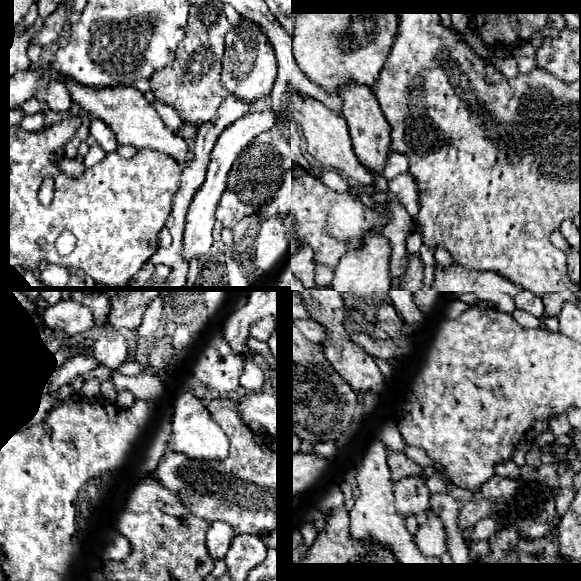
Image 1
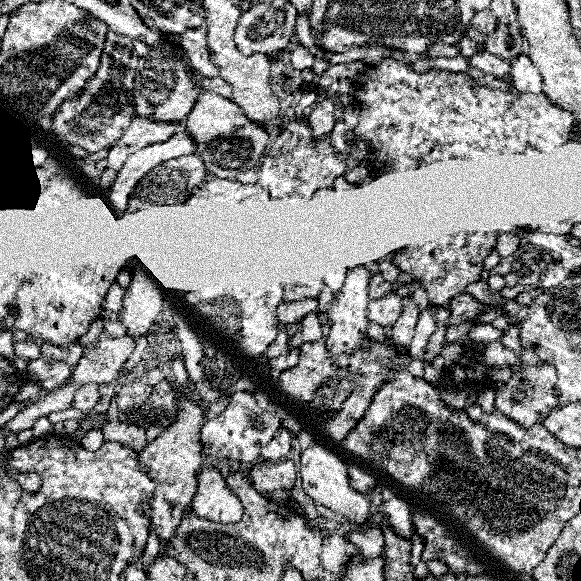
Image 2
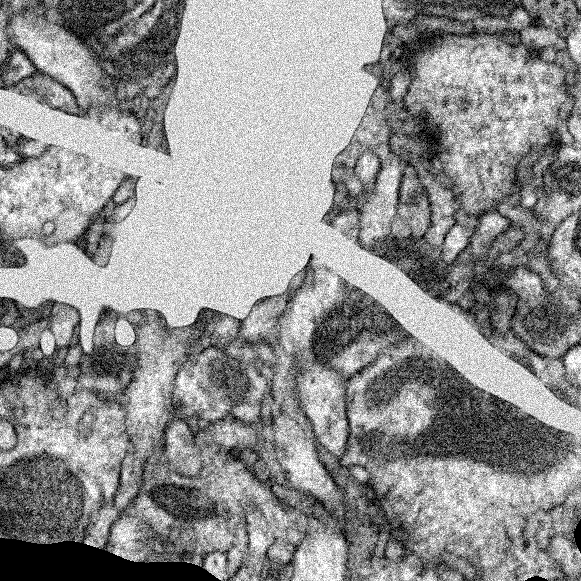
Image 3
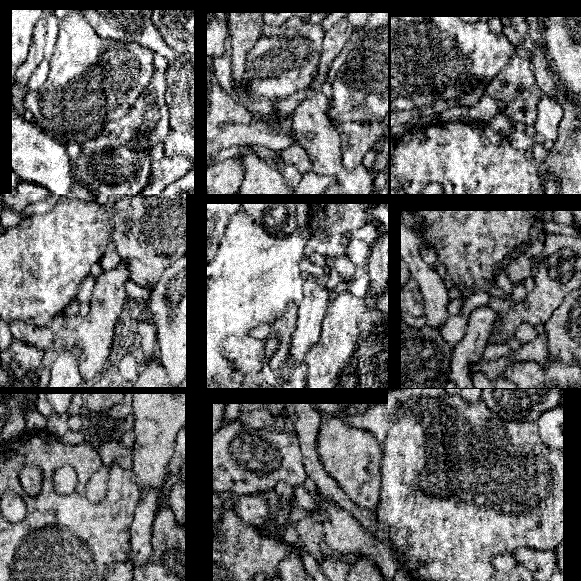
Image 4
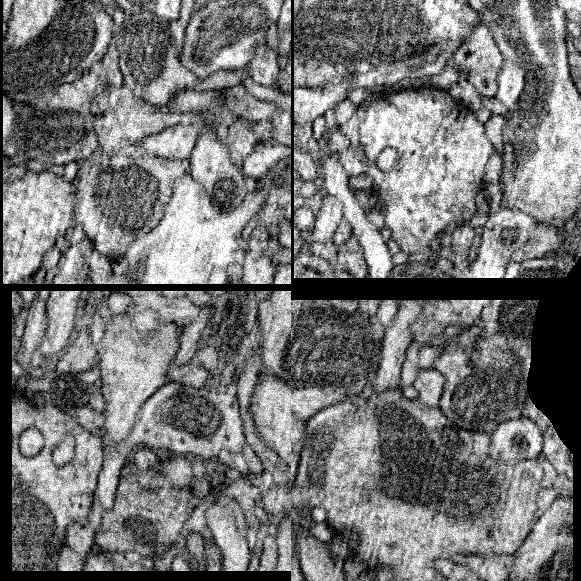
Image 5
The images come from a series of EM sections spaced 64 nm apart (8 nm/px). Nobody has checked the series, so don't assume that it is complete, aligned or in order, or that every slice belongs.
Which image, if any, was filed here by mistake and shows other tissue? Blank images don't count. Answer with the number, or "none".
none

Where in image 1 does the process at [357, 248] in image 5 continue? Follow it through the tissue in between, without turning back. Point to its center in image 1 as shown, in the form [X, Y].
[412, 495]

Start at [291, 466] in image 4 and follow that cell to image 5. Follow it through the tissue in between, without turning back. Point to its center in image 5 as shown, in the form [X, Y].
[190, 422]

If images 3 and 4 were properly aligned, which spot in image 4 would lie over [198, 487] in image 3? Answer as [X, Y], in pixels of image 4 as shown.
[234, 562]

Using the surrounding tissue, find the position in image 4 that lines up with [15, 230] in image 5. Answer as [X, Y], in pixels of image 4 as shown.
[49, 259]

